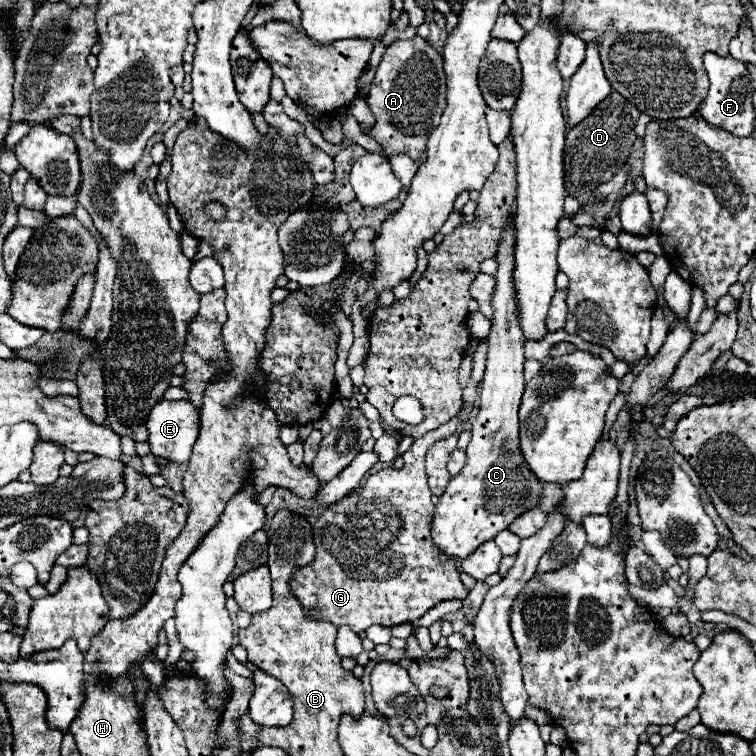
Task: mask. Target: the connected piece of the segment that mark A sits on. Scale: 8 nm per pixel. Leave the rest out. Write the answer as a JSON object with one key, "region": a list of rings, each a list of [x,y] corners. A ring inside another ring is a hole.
{"region":[[[419,35],[407,41],[391,43],[383,53],[365,101],[377,117],[377,125],[369,135],[385,149],[387,155],[407,153],[421,165],[427,159],[427,137],[435,125],[439,125],[439,117],[445,109],[443,57]]]}

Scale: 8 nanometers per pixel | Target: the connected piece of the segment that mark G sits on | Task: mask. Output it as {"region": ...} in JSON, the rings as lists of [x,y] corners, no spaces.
{"region":[[[451,419],[451,423],[445,423],[443,427],[437,427],[415,439],[413,445],[403,453],[403,469],[387,467],[375,475],[369,475],[359,487],[355,487],[353,493],[321,513],[321,517],[313,525],[315,559],[305,567],[295,569],[289,583],[289,589],[295,593],[303,609],[307,609],[307,617],[329,621],[335,627],[347,625],[355,633],[361,633],[371,625],[393,627],[401,623],[411,623],[441,601],[463,601],[467,597],[467,589],[463,587],[457,573],[457,563],[453,559],[443,559],[439,555],[439,549],[431,543],[431,519],[435,505],[431,503],[431,491],[425,475],[427,449],[435,441],[453,435],[455,427],[457,419]]]}

